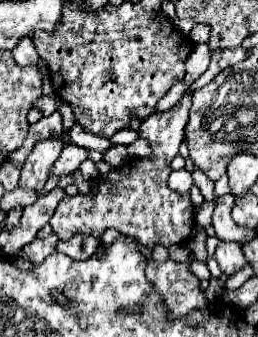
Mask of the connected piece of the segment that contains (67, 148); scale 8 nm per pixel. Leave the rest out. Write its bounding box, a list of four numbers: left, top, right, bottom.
[52,143,88,175]

